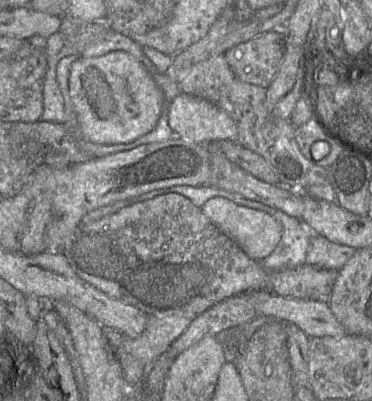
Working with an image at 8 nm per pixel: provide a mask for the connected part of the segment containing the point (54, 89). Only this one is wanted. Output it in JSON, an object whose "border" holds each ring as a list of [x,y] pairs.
{"border":[[[57,57],[47,65],[47,70],[42,80],[44,109],[41,119],[38,121],[61,124],[65,122],[64,99],[56,80],[58,62]]]}

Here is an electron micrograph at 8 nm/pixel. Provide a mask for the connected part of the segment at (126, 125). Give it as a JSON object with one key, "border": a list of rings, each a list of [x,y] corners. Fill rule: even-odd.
{"border":[[[113,51],[97,57],[78,56],[69,77],[69,93],[80,128],[80,138],[95,144],[126,144],[149,133],[157,125],[165,98],[153,76],[131,54]]]}

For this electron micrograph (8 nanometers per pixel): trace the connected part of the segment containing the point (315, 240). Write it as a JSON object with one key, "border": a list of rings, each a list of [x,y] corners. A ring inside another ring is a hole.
{"border":[[[312,232],[306,252],[305,265],[339,271],[354,255],[356,249],[329,241]]]}

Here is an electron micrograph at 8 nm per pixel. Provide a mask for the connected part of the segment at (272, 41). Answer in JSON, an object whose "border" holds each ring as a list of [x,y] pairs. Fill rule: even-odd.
{"border":[[[285,28],[272,30],[228,50],[224,57],[242,81],[267,88],[285,53]]]}

